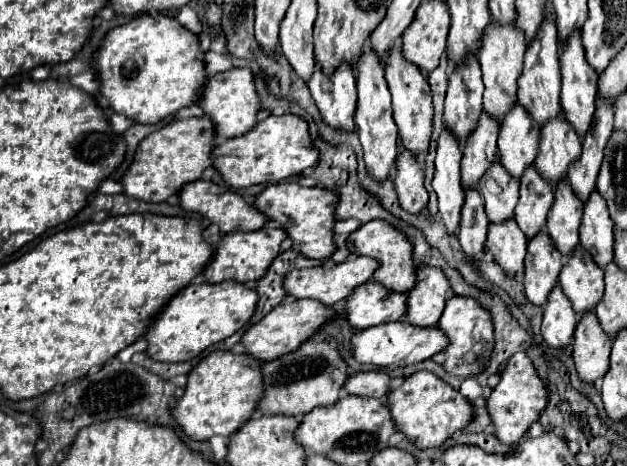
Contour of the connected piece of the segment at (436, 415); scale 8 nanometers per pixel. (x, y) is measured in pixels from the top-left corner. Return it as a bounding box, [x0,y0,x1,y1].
[387,371,473,449]

